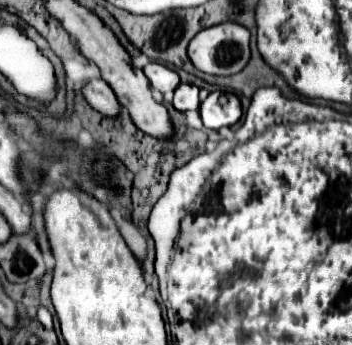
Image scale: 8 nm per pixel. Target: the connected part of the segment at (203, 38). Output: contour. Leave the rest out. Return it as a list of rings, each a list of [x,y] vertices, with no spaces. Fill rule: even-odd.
[[[227,21],[227,23],[219,23],[219,25],[213,25],[213,27],[207,27],[207,29],[199,31],[191,39],[187,53],[189,53],[191,63],[203,73],[209,73],[209,75],[235,75],[249,61],[249,39],[251,39],[249,29],[245,29],[239,23]]]

